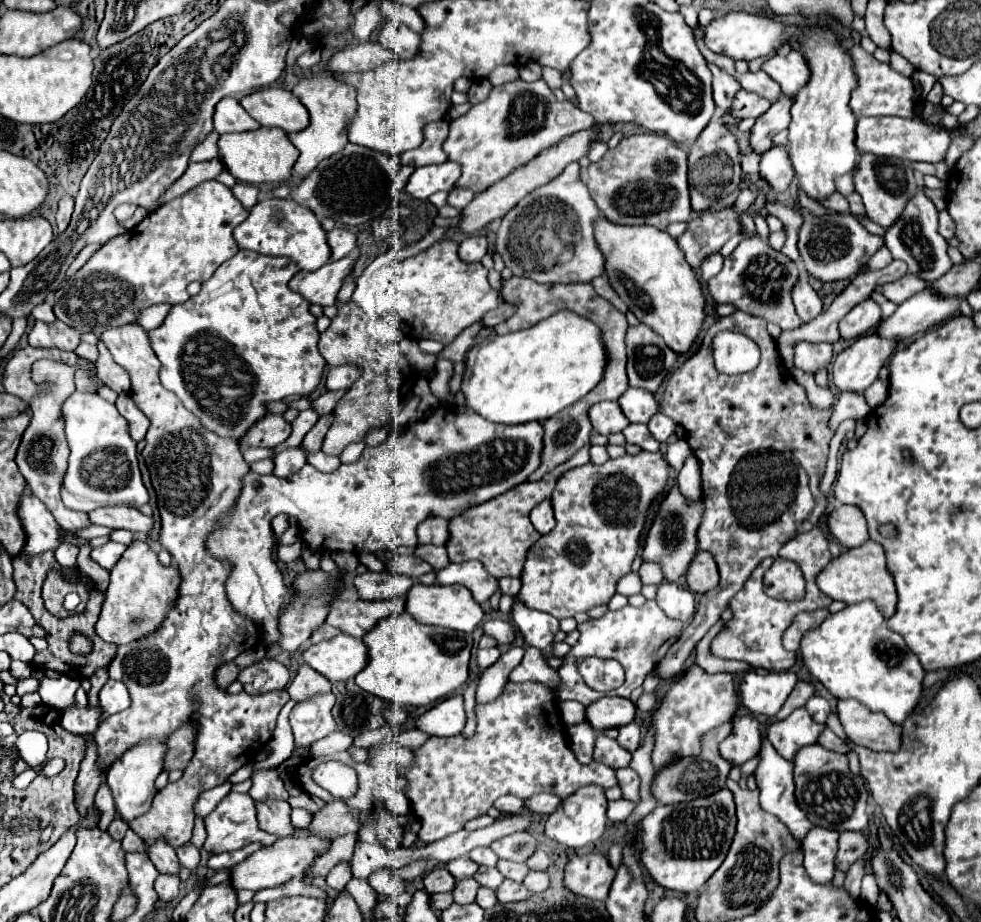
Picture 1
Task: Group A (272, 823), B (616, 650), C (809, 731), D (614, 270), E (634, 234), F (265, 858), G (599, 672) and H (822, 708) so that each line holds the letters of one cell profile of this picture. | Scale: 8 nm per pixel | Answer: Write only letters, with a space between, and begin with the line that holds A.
A
B
C
D E
F
G
H

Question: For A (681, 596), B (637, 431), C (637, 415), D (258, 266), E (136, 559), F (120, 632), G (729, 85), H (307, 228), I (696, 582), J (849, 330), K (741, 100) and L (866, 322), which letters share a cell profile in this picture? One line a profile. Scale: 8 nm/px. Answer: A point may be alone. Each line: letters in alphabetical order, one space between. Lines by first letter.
A
B
C
D
E F
G
H
I
J L
K

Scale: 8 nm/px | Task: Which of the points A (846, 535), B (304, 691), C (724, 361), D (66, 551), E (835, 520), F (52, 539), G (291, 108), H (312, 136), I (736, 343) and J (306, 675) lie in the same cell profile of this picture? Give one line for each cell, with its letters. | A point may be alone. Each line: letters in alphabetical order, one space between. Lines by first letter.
A E
B J
C I
D
F
G
H

